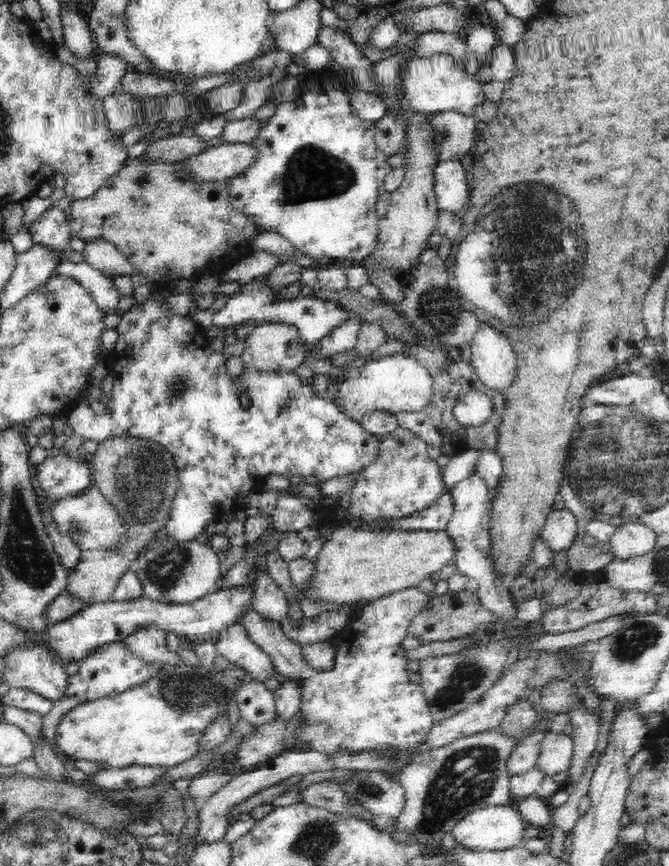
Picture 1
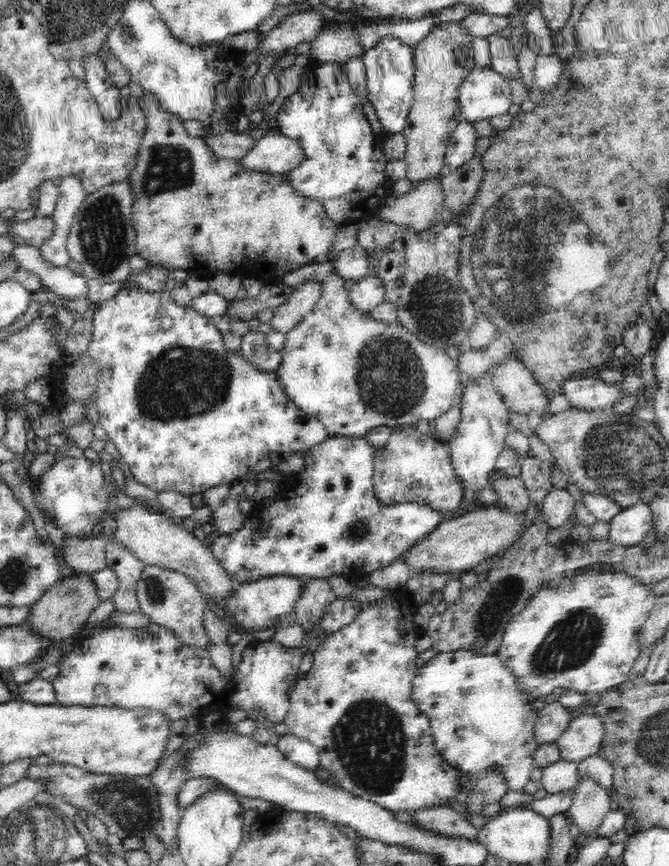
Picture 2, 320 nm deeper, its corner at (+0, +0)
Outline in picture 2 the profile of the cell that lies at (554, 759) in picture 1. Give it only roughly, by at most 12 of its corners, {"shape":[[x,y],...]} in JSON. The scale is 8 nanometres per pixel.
{"shape":[[589,710],[575,713],[555,740],[577,765],[601,751],[604,728]]}

